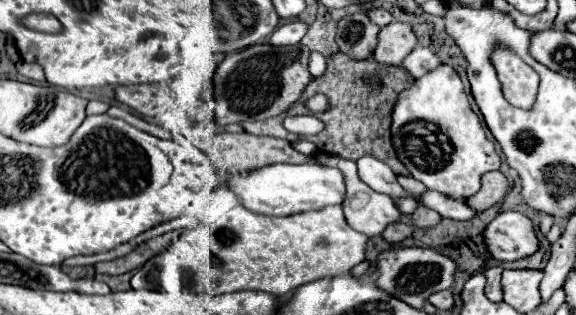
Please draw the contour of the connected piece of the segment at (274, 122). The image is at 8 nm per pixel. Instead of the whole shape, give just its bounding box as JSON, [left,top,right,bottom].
[242,52,414,176]

